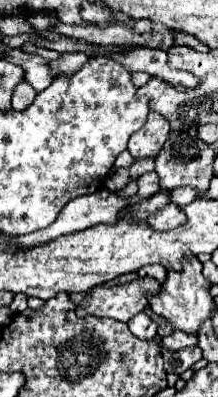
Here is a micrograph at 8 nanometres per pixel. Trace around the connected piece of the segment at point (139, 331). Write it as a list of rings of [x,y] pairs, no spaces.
[[[139,313],[139,315],[135,315],[131,321],[129,321],[129,329],[131,329],[131,333],[135,335],[135,337],[139,337],[139,339],[153,339],[155,335],[157,335],[157,325],[145,315],[145,313]]]

